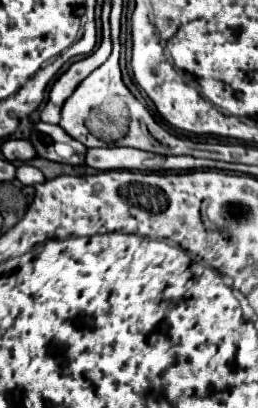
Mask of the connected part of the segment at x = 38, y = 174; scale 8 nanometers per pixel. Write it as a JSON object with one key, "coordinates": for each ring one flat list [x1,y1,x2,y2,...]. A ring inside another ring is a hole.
{"coordinates":[[23,164,17,168,17,180,23,182,25,186,35,186,35,184,43,184,45,176,39,168,33,168,29,164]]}

